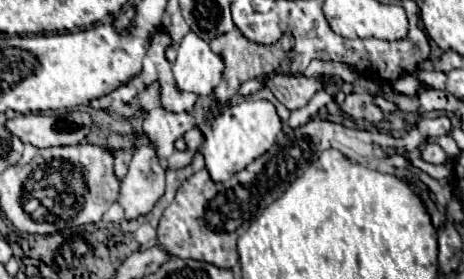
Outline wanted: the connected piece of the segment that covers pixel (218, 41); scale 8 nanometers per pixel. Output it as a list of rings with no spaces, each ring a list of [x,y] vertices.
[[[233,29],[223,37],[215,37],[211,41],[211,51],[223,59],[223,79],[231,87],[239,87],[249,79],[265,79],[273,75],[287,57],[281,43],[255,45],[247,41],[239,29]]]

